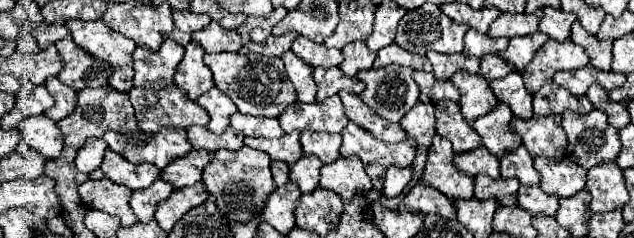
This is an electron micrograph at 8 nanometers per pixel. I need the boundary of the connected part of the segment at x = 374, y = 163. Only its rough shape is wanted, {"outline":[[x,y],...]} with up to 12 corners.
{"outline":[[349,121],[341,155],[357,155],[377,191],[389,165],[409,165],[415,143],[385,143]]}

